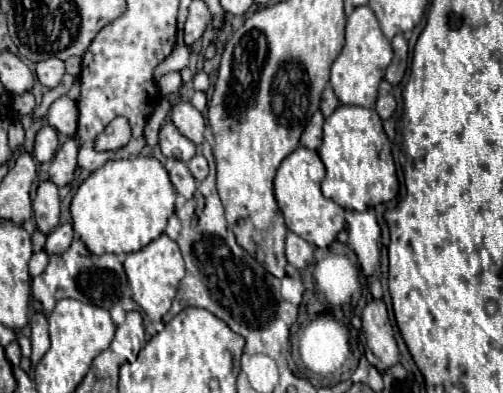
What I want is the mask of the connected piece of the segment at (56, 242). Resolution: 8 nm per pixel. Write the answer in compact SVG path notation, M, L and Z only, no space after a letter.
M63 223L63 225L59 225L59 227L47 237L45 253L47 253L47 255L63 253L63 251L69 249L71 241L73 241L73 225L71 225L71 223Z

